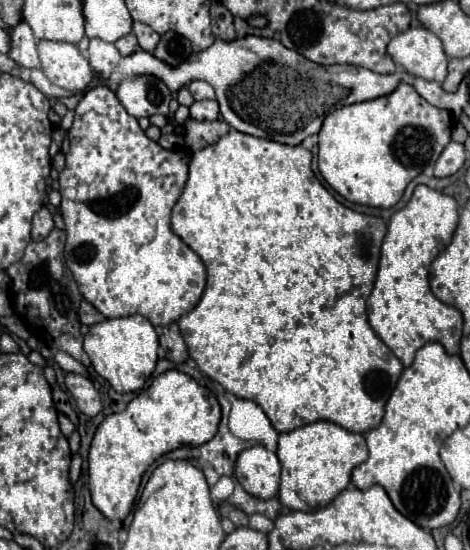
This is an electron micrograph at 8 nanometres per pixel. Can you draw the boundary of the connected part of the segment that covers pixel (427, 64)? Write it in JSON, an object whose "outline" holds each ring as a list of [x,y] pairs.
{"outline":[[[422,26],[408,28],[394,36],[388,44],[388,54],[412,76],[434,82],[442,82],[446,78],[448,56],[444,54],[442,42]]]}

